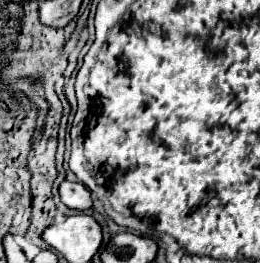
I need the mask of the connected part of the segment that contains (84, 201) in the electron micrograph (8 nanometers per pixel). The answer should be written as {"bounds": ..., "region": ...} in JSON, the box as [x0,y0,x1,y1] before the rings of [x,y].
{"bounds":[60,181,92,211],"region":[[[64,181],[60,185],[60,199],[62,199],[62,203],[66,207],[76,209],[76,211],[88,211],[88,209],[92,209],[90,191],[88,191],[88,187],[84,187],[80,183]]]}

